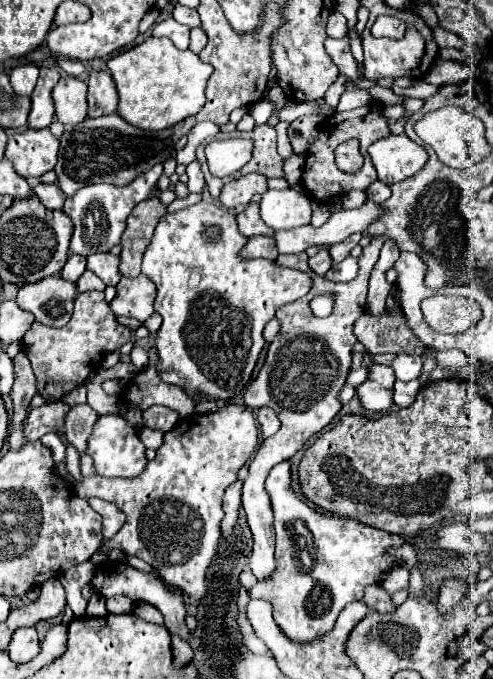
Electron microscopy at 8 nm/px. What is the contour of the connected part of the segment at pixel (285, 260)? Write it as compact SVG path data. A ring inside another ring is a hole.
M373 236L371 243L363 248L363 254L359 258L359 274L351 282L335 284L327 282L325 278L317 278L309 266L307 266L307 254L291 254L291 256L277 256L277 264L301 272L309 272L313 280L313 288L307 296L285 304L277 308L277 320L281 322L281 330L275 338L275 342L269 346L267 358L263 368L259 370L259 376L247 386L245 398L253 398L253 408L273 408L279 410L277 416L281 420L281 430L273 434L271 438L265 438L255 454L255 458L249 462L249 476L243 482L243 510L247 514L247 524L253 532L253 554L249 560L251 572L263 580L267 578L275 568L273 558L273 544L275 544L275 532L273 532L273 508L271 498L265 490L265 480L269 476L269 470L287 458L291 458L299 448L305 446L305 442L315 436L319 430L323 430L341 410L341 404L337 400L339 390L343 388L343 382L347 378L347 372L351 368L351 346L357 342L353 334L353 324L357 318L365 314L365 298L369 288L369 278L375 268L375 262L379 260L381 246L385 242L382 236ZM319 294L333 294L335 304L333 312L327 318L317 318L309 302L311 298Z

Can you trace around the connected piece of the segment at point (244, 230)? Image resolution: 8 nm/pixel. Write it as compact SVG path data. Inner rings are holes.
M251 202L241 214L237 214L237 224L239 224L239 232L245 238L251 236L273 236L273 228L269 228L261 216L259 216L259 204Z

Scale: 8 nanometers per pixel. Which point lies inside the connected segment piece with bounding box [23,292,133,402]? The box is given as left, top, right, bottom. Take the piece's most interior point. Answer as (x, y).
(62, 358)

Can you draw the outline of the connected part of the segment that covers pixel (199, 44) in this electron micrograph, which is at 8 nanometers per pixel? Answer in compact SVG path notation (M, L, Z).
M201 26L197 28L191 28L191 44L189 44L189 50L199 54L207 44L207 34L201 30Z

